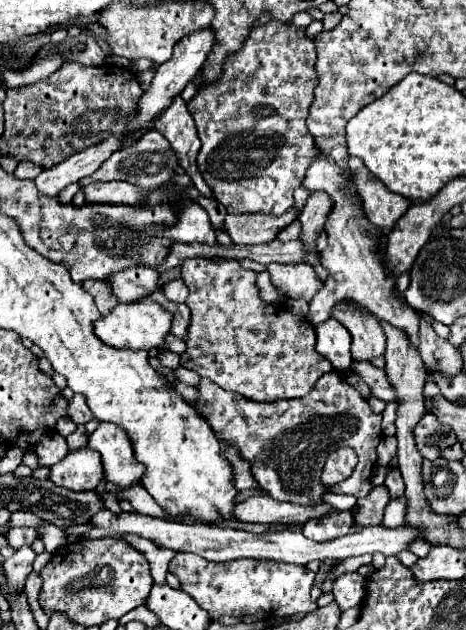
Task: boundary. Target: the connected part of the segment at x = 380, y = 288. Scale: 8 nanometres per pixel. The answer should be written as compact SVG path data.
M318 154L314 158L314 162L310 164L306 178L302 182L302 186L308 192L320 190L332 198L332 210L324 224L324 230L328 234L328 248L320 254L322 266L330 274L328 274L328 280L324 282L324 286L320 288L320 292L310 302L308 320L316 326L322 322L322 314L328 314L332 310L332 304L352 300L358 306L370 310L380 322L388 322L388 324L404 330L410 344L414 348L418 348L418 326L420 326L422 312L408 308L408 304L404 304L404 300L392 292L394 280L380 264L380 254L376 254L376 248L384 236L384 230L376 228L374 224L368 222L368 218L362 212L360 198L352 196L352 192L346 190L346 182L348 180L344 176L344 170L338 164L334 164L334 160L330 156L324 156L324 154Z

